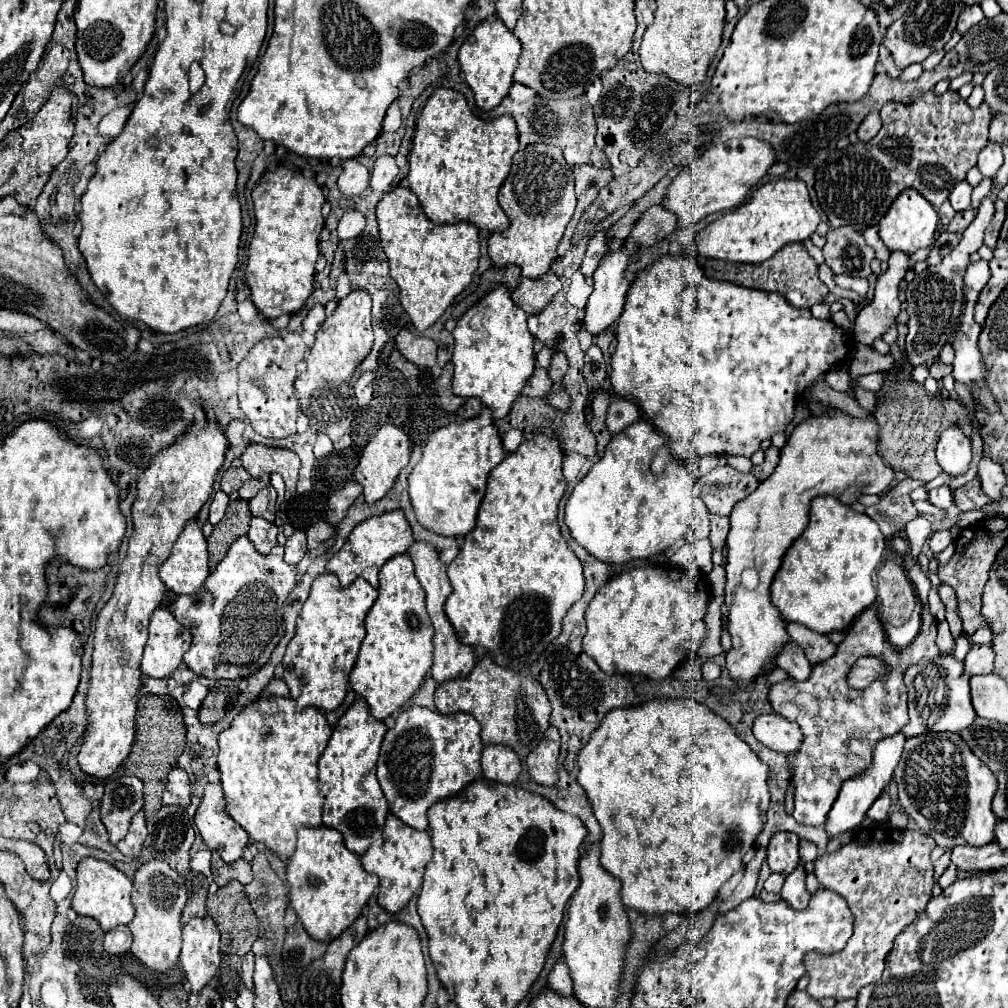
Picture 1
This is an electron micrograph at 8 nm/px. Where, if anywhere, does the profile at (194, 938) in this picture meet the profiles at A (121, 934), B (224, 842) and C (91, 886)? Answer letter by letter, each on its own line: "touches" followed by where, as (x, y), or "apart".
A: apart
B: apart
C: apart

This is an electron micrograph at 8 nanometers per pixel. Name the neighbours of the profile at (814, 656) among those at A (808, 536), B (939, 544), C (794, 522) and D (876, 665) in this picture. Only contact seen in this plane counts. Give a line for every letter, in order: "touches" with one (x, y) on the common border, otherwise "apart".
A: touches (808, 627)
B: apart
C: touches (786, 631)
D: apart

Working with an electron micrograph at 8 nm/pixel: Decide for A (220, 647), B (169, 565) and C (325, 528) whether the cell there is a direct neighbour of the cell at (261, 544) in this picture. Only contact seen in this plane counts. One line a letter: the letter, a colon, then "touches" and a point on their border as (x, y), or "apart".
A: touches (257, 549)
B: apart
C: apart

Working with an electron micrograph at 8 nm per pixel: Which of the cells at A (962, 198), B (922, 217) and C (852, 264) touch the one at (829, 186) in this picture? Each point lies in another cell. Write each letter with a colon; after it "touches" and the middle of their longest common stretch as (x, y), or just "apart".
A: touches (953, 187)
B: touches (905, 189)
C: touches (849, 226)

